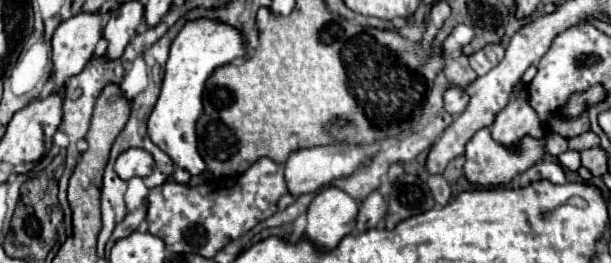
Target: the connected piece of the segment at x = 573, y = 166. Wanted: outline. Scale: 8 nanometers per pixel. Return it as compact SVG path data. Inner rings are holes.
M565 151L559 155L559 163L569 169L569 171L577 171L581 167L581 161L579 161L579 153L577 151Z

